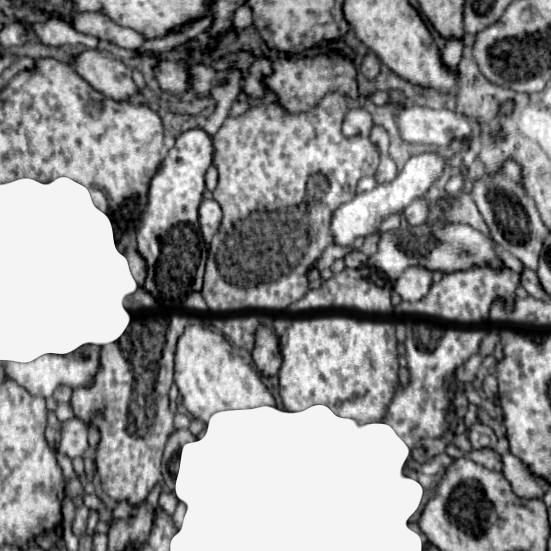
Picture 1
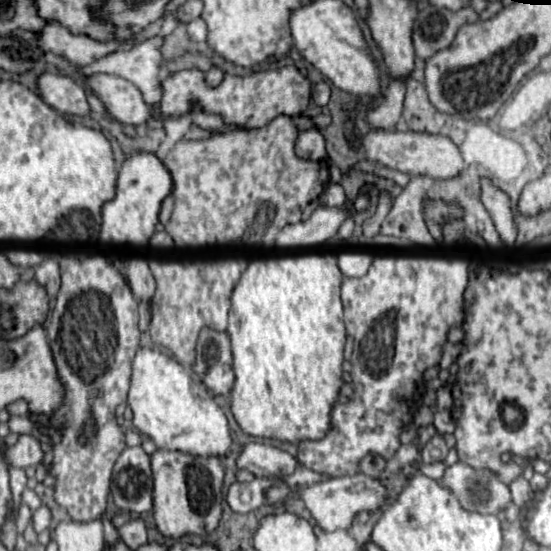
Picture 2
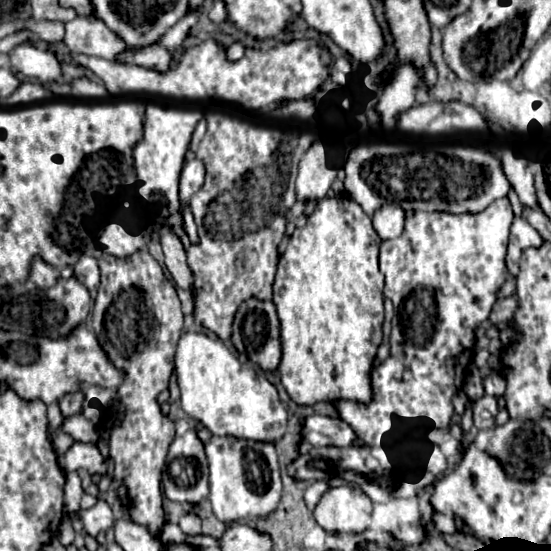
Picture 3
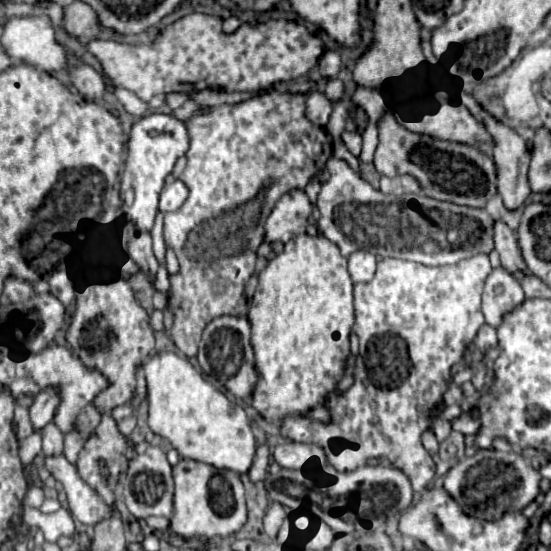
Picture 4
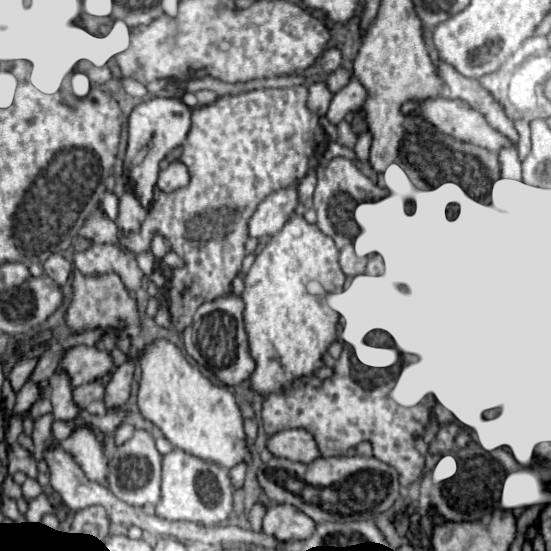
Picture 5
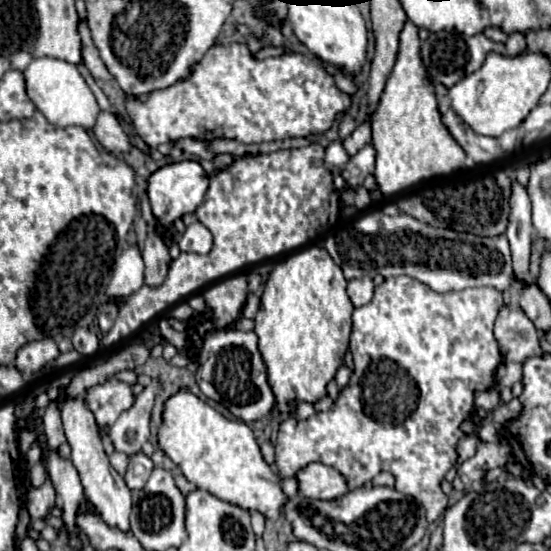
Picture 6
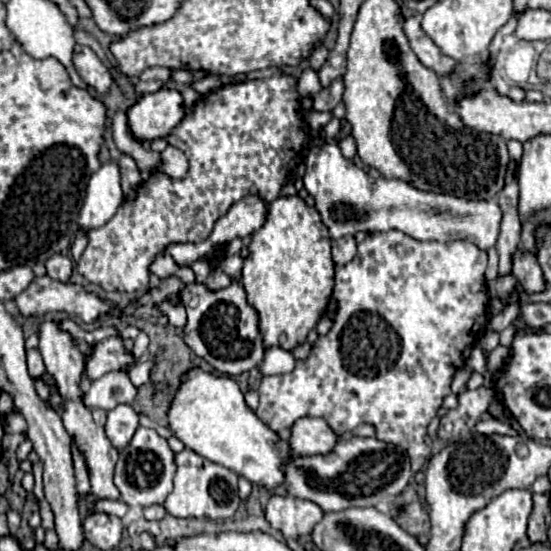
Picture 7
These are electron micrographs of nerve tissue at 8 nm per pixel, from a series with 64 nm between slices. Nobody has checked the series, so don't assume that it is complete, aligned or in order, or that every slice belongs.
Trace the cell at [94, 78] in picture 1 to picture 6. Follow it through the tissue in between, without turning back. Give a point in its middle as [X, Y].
[108, 132]

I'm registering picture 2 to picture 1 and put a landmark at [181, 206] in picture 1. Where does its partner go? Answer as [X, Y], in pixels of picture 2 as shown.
[131, 234]

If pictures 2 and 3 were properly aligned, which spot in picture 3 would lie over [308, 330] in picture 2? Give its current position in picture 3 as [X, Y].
[349, 295]

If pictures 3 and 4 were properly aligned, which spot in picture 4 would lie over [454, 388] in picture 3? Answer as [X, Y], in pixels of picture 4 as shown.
[420, 422]

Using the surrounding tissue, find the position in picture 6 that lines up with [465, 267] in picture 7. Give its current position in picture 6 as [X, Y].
[481, 315]

